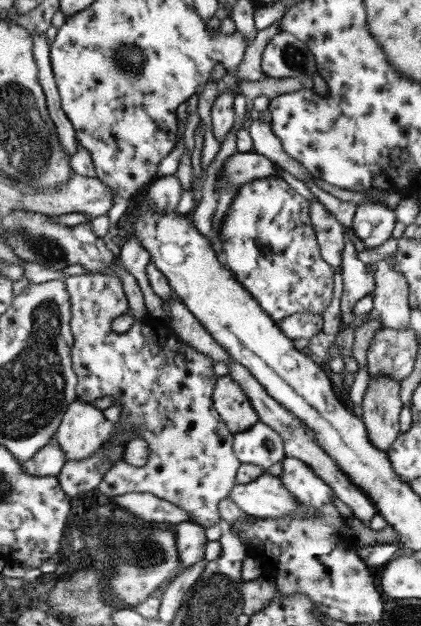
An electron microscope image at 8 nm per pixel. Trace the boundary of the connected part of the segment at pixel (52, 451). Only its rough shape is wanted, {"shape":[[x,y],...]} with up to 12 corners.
{"shape":[[54,437],[23,462],[33,476],[57,476],[67,455]]}

